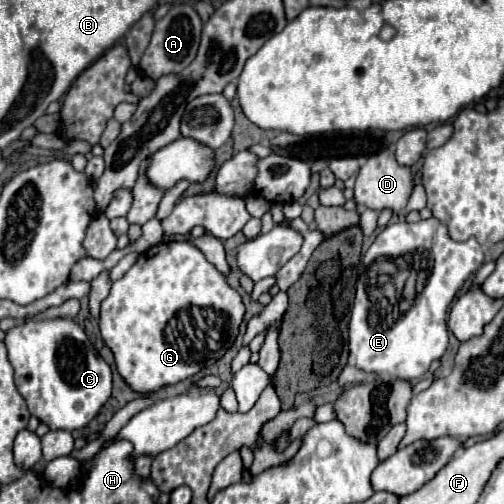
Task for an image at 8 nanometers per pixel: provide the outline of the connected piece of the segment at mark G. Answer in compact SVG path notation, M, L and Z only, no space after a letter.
M163 241L159 245L153 245L149 247L147 251L143 251L137 259L137 263L121 277L113 283L111 287L111 293L109 297L101 303L101 315L99 315L99 329L101 329L101 337L105 341L105 345L113 351L115 355L115 361L117 361L117 371L121 373L121 377L127 381L127 385L131 385L133 391L137 393L153 393L157 389L161 389L163 385L173 385L177 381L183 381L191 375L195 375L197 371L201 371L203 367L209 367L213 365L217 359L221 359L225 355L225 351L233 345L237 333L239 333L239 325L241 325L241 319L243 319L243 313L245 313L245 305L241 301L241 295L229 287L227 279L205 259L205 255L189 241Z

